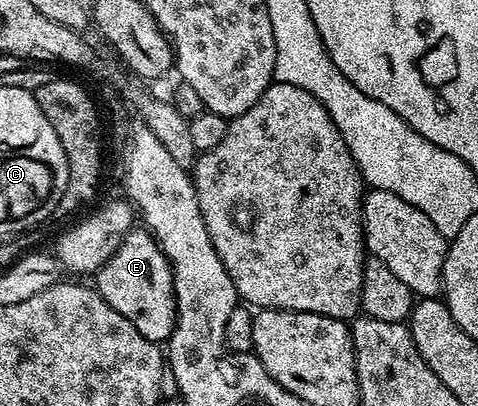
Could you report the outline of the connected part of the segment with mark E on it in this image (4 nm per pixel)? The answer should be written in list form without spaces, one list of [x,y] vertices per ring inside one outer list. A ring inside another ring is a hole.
[[[133,227],[122,239],[122,243],[114,251],[114,255],[95,274],[94,288],[96,292],[114,307],[146,339],[157,343],[167,342],[176,326],[176,296],[172,282],[172,268],[166,255],[152,234],[143,227]]]

